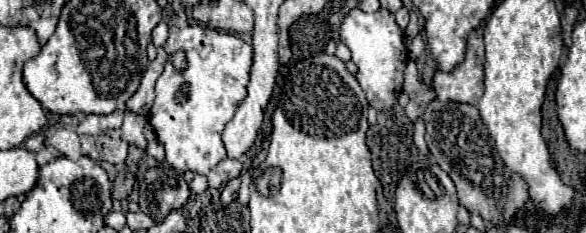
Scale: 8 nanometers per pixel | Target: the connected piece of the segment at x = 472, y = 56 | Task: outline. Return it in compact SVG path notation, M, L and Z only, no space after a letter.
M474 29L468 35L466 57L452 71L436 71L432 79L432 87L440 101L456 101L476 105L484 95L482 83L482 67L484 67L484 41L482 29Z

